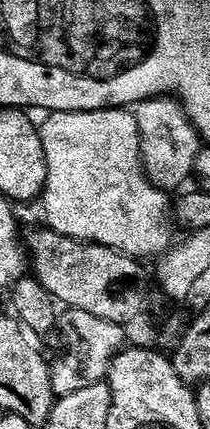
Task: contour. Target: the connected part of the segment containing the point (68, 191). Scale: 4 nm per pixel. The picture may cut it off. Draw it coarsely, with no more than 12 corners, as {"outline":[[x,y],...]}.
{"outline":[[119,107],[39,130],[49,230],[138,261],[171,246],[171,199]]}

